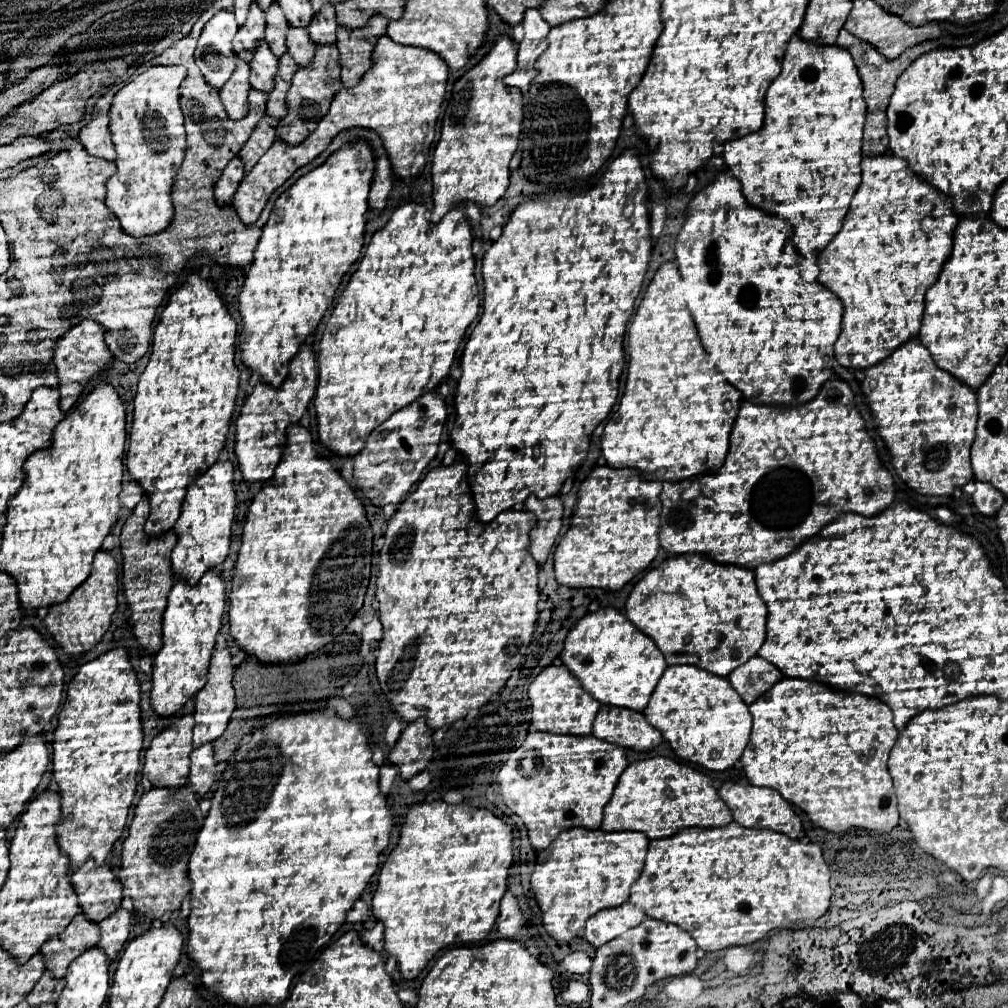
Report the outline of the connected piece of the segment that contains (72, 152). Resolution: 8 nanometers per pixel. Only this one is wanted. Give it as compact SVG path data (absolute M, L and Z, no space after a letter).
M65 138L63 144L67 150L51 156L47 164L35 168L51 166L51 174L59 176L53 186L63 186L63 194L67 196L87 194L87 198L95 198L95 202L105 198L105 184L115 174L115 164L87 154L81 142L73 138Z

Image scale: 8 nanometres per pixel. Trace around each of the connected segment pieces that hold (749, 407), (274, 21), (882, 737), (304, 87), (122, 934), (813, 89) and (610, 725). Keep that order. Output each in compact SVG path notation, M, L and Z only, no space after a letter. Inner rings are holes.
M829 380L823 384L821 392L811 400L811 404L803 404L799 408L775 408L775 406L755 406L753 402L743 402L741 410L735 418L733 430L731 430L731 446L729 446L729 454L725 464L711 474L705 476L697 476L685 482L663 482L663 492L661 492L661 530L659 530L659 542L661 548L665 552L669 552L671 556L683 556L683 554L703 554L707 558L711 558L717 564L731 564L731 566L741 566L747 570L755 570L759 564L765 562L775 562L785 558L787 554L791 554L797 546L801 546L805 540L813 538L815 534L821 532L821 528L825 528L827 524L835 522L841 514L853 512L853 514L861 514L861 516L877 516L883 510L887 510L891 506L895 498L895 488L893 488L893 478L889 474L889 470L883 468L883 464L879 462L877 450L875 450L875 442L871 440L871 436L865 430L865 422L861 418L861 414L855 408L855 400L853 400L853 392L849 388L847 382L843 380ZM689 486L697 486L699 492L695 494L687 494L683 492L689 490Z
M271 4L271 8L265 12L267 14L267 30L265 30L265 42L269 44L271 52L281 58L285 52L287 52L287 30L289 30L289 24L287 24L287 18L283 14L283 10L279 8L279 4Z
M781 678L771 690L757 698L749 712L753 716L751 740L741 756L747 780L753 786L777 790L787 802L799 806L809 820L827 832L847 832L851 828L891 832L899 824L897 798L889 776L887 760L899 730L893 726L891 708L875 698L827 690L819 682Z
M315 44L315 46L317 46L317 54L313 60L313 66L311 68L299 68L293 76L291 88L287 92L289 114L277 126L279 140L283 140L289 146L301 144L317 128L317 122L329 112L333 96L343 88L341 78L339 78L339 72L341 72L339 64L341 62L339 62L337 46L319 46L319 44Z
M119 908L115 914L111 914L99 924L101 938L97 946L107 954L109 960L115 960L117 954L123 950L129 938L129 928L131 928L131 914L123 908Z
M793 36L783 58L783 70L771 82L765 96L763 128L723 146L727 168L741 182L743 196L749 206L787 220L799 254L821 252L843 226L849 202L862 180L859 164L862 160L865 114L867 106L863 100L863 86L855 74L851 54L847 54L847 50L839 50L839 46L817 46Z
M601 706L593 724L593 736L621 748L647 752L661 744L661 734L641 712L623 710L617 706Z

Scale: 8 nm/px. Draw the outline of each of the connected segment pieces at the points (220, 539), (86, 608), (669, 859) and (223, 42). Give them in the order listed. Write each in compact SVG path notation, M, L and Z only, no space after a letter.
M215 462L199 480L187 488L183 510L173 526L177 546L171 552L173 576L195 586L207 570L223 564L231 544L231 524L235 518L235 490L233 490L233 464Z
M99 550L93 560L93 570L89 578L67 598L63 604L55 604L49 608L45 618L45 626L53 640L65 650L69 656L79 656L95 648L107 628L111 626L111 616L117 610L117 564L113 556L105 550Z
M731 822L723 828L691 828L677 836L651 840L645 868L631 886L631 902L649 918L677 924L687 930L705 952L719 952L731 946L749 946L771 930L793 928L799 920L817 920L831 906L829 868L821 850L809 854L807 846L773 830L743 828Z
M227 10L217 12L199 36L199 46L195 52L195 62L205 78L205 82L221 90L225 82L235 72L235 50L233 38L237 34L235 16Z

